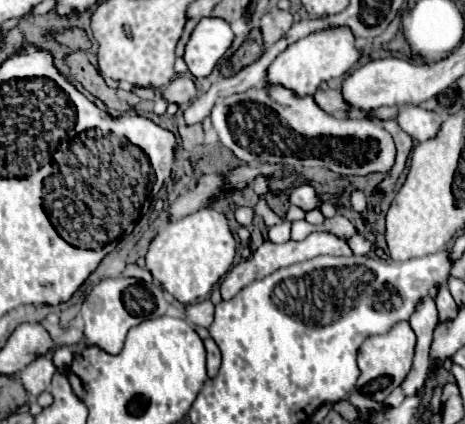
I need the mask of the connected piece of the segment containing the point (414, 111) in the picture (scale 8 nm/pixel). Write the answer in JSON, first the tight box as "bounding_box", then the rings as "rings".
{"bounding_box":[398,105,442,143],"rings":[[[402,105],[398,115],[400,127],[418,143],[432,139],[438,135],[438,127],[442,125],[442,117],[434,111],[426,111],[418,105]]]}

